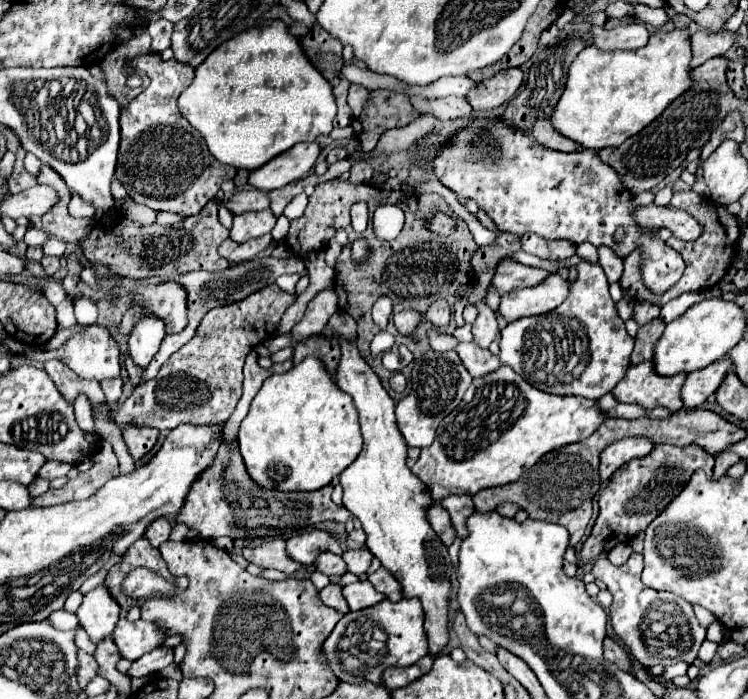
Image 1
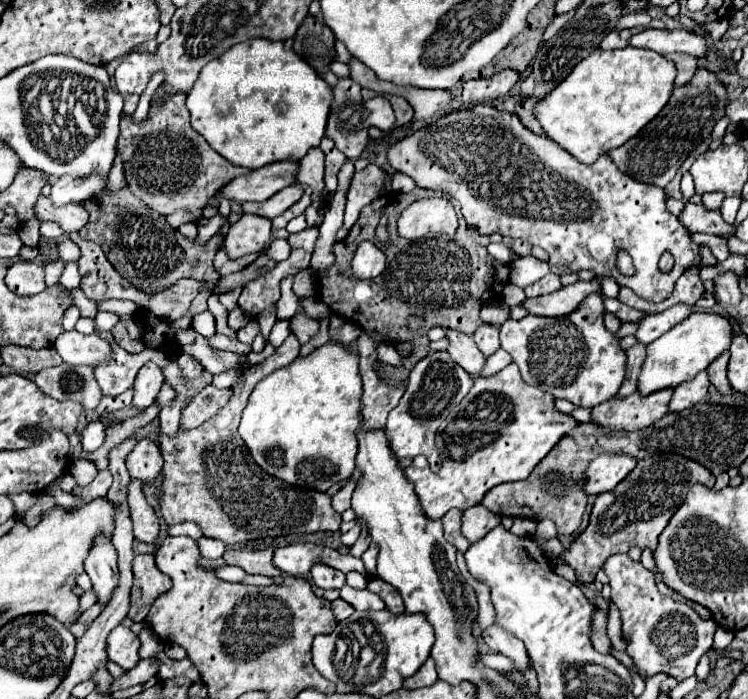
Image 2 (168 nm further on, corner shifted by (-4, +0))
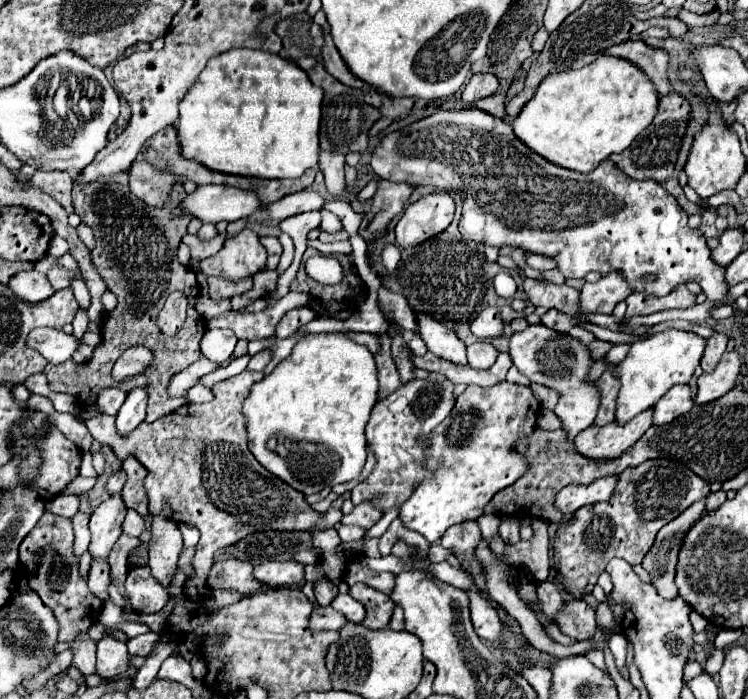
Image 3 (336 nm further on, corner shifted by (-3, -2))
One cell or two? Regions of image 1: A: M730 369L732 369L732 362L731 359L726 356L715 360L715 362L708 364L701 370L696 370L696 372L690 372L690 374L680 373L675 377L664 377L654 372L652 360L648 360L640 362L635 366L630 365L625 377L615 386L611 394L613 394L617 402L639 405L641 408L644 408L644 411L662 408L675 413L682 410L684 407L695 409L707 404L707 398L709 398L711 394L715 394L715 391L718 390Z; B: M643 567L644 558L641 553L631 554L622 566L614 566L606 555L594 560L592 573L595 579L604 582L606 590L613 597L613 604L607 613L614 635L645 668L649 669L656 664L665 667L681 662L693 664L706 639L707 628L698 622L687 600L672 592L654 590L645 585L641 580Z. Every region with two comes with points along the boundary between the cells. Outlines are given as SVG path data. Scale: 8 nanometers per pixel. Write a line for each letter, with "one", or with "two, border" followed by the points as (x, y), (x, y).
A: two, border (687, 374), (680, 389), (680, 400), (683, 407)
B: one

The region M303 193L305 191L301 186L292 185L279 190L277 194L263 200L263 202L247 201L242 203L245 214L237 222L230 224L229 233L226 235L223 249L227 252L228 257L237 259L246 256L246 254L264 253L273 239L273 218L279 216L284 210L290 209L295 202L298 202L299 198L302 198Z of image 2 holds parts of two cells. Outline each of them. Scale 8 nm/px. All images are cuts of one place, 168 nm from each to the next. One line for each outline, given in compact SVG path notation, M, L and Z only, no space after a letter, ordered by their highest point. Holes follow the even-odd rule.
M287 186L283 190L279 190L277 194L263 200L263 202L247 201L242 203L243 212L248 214L258 214L264 216L264 218L276 218L284 210L290 209L295 202L298 202L299 198L302 198L302 194L305 193L301 186Z
M245 213L235 222L230 224L229 233L226 235L223 249L229 258L237 259L252 253L264 253L271 243L273 224L270 218L264 218L258 214Z

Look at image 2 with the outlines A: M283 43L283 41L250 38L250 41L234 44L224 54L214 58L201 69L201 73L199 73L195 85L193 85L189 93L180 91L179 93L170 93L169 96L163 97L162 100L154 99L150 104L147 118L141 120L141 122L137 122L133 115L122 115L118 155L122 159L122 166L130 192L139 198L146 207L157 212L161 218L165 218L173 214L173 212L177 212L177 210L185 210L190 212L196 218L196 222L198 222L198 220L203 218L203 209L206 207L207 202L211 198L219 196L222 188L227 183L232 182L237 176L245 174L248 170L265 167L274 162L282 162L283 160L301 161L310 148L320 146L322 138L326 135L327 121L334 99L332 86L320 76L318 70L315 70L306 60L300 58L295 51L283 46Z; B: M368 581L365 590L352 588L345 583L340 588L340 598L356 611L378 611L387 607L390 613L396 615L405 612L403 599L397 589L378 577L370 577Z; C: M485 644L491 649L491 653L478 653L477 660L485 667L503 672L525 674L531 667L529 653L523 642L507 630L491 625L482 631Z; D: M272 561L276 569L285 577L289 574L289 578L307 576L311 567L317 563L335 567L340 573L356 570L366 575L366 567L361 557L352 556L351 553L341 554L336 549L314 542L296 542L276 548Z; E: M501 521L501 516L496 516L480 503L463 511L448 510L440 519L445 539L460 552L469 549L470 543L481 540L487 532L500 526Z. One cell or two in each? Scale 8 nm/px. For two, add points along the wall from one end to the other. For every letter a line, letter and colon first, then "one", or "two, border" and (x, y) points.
A: two, border (186, 93), (185, 104), (188, 110), (190, 125), (222, 157), (235, 165), (248, 169)
B: two, border (366, 588), (376, 593), (386, 606)
C: two, border (491, 652), (504, 655), (513, 665), (516, 672)
D: one
E: two, border (462, 511), (460, 532), (470, 542)

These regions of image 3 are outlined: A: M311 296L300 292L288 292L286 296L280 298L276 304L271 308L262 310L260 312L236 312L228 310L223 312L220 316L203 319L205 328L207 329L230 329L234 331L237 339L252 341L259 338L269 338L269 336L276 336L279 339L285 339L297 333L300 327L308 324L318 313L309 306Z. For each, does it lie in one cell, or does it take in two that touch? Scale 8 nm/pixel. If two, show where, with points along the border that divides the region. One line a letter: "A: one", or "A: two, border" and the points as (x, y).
A: two, border (308, 305), (292, 307), (274, 326), (274, 335)

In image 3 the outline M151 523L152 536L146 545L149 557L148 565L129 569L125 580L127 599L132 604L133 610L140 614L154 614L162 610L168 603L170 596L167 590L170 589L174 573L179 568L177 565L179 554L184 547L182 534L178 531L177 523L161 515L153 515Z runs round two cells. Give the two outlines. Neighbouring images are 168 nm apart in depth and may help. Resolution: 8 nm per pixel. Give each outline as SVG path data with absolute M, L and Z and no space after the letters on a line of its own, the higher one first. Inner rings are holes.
M152 516L152 536L147 543L148 567L162 586L170 589L174 573L179 568L179 554L184 547L177 523L165 516Z
M148 565L129 569L125 580L127 599L140 614L154 614L162 610L168 599L168 589L154 579Z

